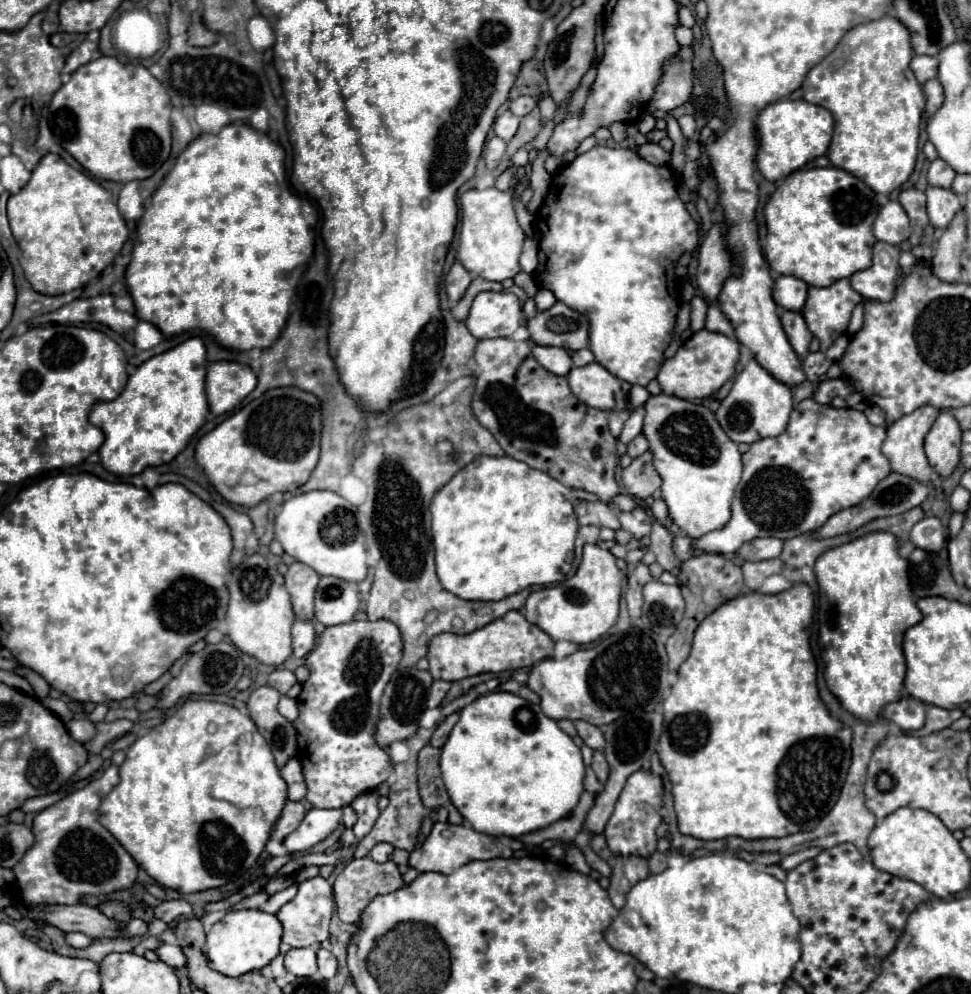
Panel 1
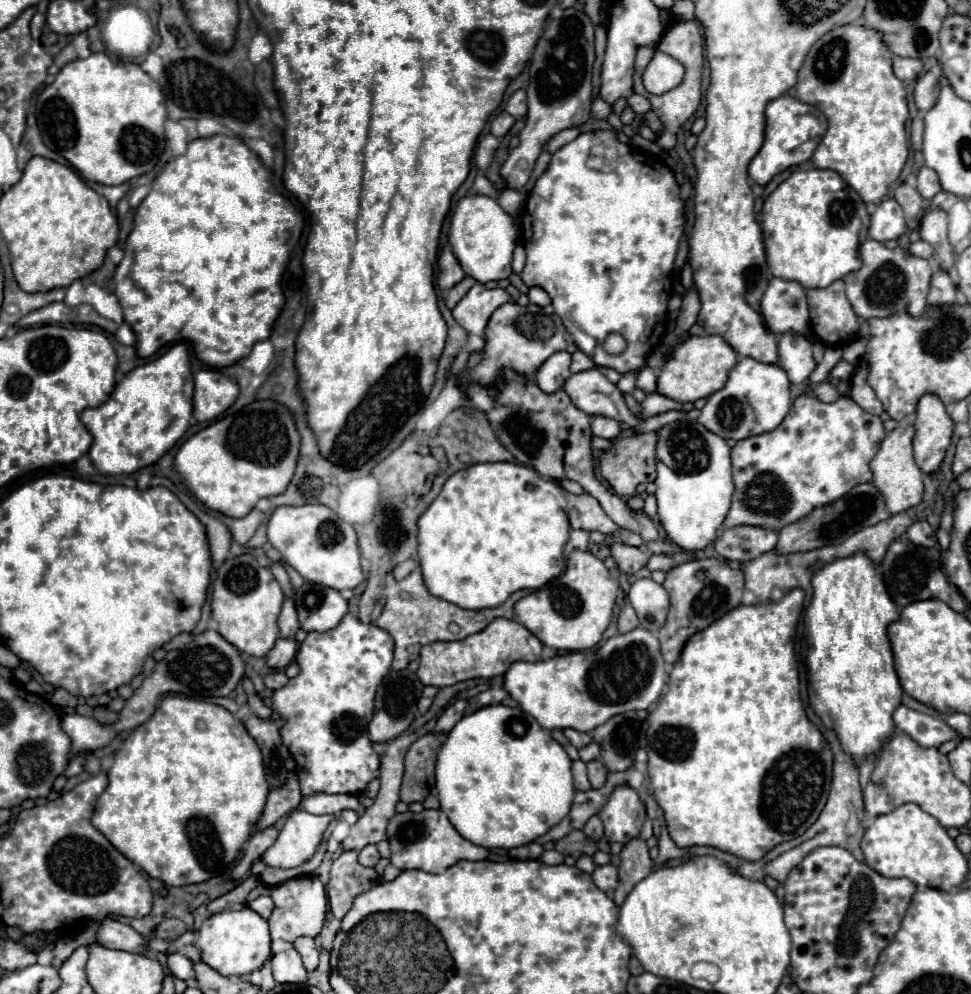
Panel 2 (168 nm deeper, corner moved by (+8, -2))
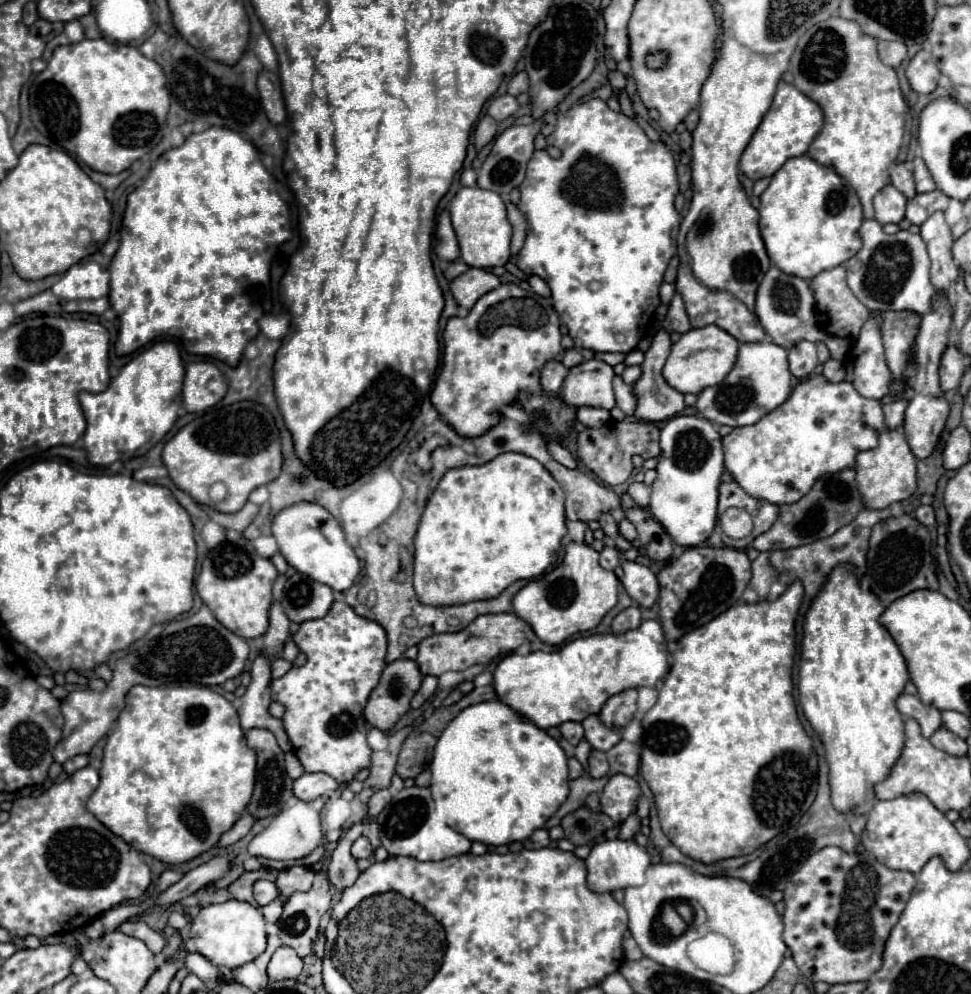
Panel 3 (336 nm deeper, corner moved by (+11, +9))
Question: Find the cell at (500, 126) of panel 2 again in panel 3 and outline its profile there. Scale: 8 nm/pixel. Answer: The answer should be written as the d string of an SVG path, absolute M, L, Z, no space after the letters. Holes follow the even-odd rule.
M501 95L501 97L497 97L497 99L491 101L487 113L489 113L495 121L503 121L503 119L511 117L511 115L517 111L517 107L519 107L519 105L517 105L517 99L515 99L515 97L511 97L511 95Z

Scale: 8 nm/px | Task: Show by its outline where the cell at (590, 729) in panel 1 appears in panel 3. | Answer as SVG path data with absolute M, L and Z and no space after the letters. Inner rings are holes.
M567 721L563 725L559 725L561 735L571 743L571 745L579 745L579 741L583 739L583 725L575 723L575 721Z

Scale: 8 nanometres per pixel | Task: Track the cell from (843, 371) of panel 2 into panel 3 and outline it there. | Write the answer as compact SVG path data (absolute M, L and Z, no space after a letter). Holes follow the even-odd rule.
M771 267L765 273L765 279L761 281L761 285L757 289L755 313L761 321L761 325L765 327L765 331L769 333L769 337L785 349L793 347L795 343L799 343L803 339L807 339L807 341L825 341L825 345L831 353L831 359L837 359L837 361L843 361L845 355L851 349L849 339L833 337L833 335L827 335L825 331L819 329L817 317L815 317L815 301L813 301L813 293L809 289L809 283L801 277L787 275L783 271L779 271L777 267Z

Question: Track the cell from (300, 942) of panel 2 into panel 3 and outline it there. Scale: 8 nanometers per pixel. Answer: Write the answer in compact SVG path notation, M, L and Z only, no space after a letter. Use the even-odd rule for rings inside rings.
M317 873L311 891L293 893L279 919L279 937L283 945L295 949L299 957L311 955L321 915L331 905L331 883L325 873Z

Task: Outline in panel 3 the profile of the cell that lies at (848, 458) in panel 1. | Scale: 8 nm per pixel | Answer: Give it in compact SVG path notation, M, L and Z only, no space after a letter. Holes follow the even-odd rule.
M817 375L801 381L781 407L757 423L735 427L723 437L725 467L747 495L773 505L789 505L797 503L821 475L853 469L857 453L873 449L883 431L879 401L861 397L847 381L829 383Z

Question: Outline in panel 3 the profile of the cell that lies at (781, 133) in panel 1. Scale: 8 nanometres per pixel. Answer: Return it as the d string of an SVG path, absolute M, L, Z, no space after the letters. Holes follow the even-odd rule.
M781 81L777 85L777 93L773 97L771 109L765 113L761 125L757 127L753 139L749 141L747 149L741 155L741 163L739 163L741 171L753 181L761 177L771 177L787 159L805 155L809 143L821 131L821 127L823 127L821 107L815 101L811 101L807 95L797 91L797 87L793 87L791 83Z

